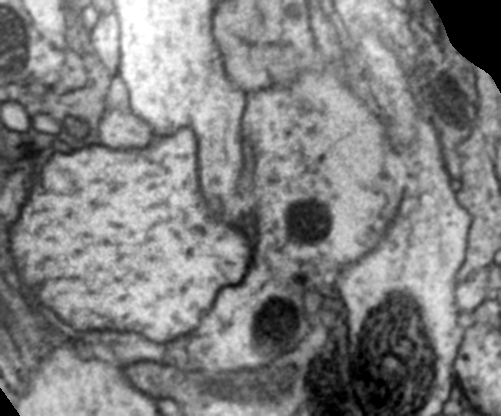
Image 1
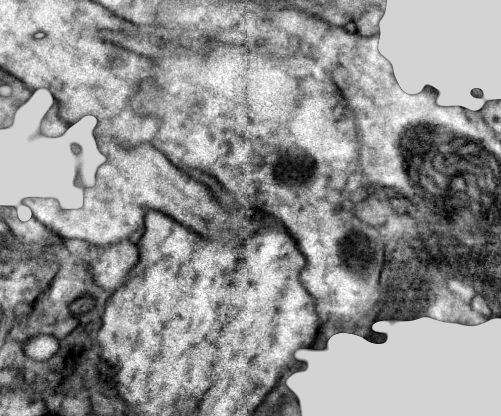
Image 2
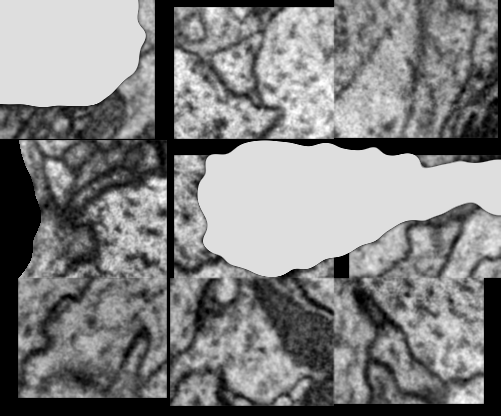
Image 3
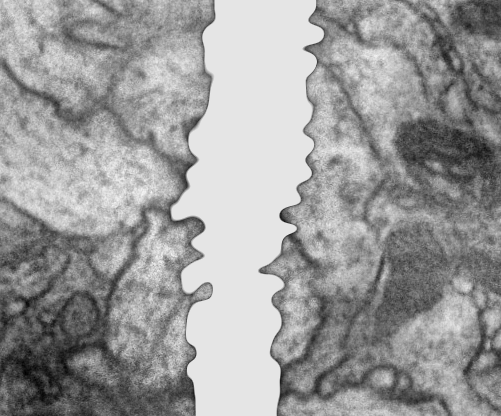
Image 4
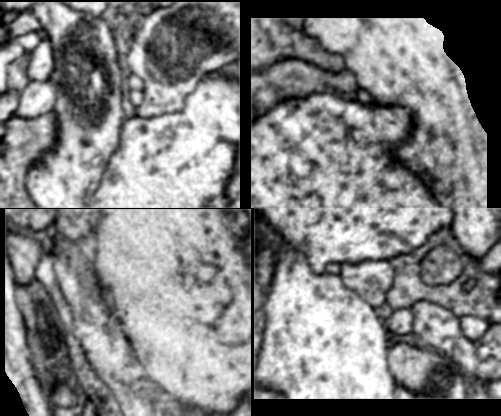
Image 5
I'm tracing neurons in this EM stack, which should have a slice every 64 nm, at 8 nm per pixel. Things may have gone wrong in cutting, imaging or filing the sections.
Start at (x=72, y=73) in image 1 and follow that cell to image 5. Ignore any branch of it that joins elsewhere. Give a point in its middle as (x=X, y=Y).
(x=401, y=321)

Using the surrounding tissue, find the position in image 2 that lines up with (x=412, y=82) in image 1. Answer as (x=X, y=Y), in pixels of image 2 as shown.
(x=241, y=3)

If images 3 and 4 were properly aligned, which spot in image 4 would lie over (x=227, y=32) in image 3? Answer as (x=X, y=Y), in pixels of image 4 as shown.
(x=78, y=274)

